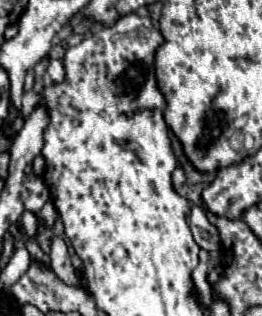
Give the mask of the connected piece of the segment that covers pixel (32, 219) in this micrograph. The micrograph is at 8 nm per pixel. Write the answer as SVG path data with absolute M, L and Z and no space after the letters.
M24 212L20 218L22 226L24 226L24 234L28 238L36 238L36 230L38 230L38 218L34 212Z

